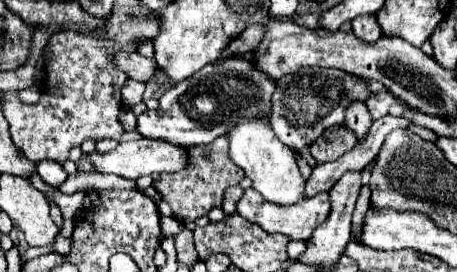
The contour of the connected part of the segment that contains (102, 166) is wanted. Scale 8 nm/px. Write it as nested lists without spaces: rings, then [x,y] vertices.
[[[131,139],[123,141],[117,145],[117,149],[109,153],[99,153],[93,151],[91,155],[81,155],[77,161],[77,171],[81,173],[113,173],[125,179],[139,179],[143,175],[153,175],[153,173],[163,173],[163,171],[181,171],[187,165],[187,155],[183,147],[165,143],[165,141],[153,141],[153,139]]]

